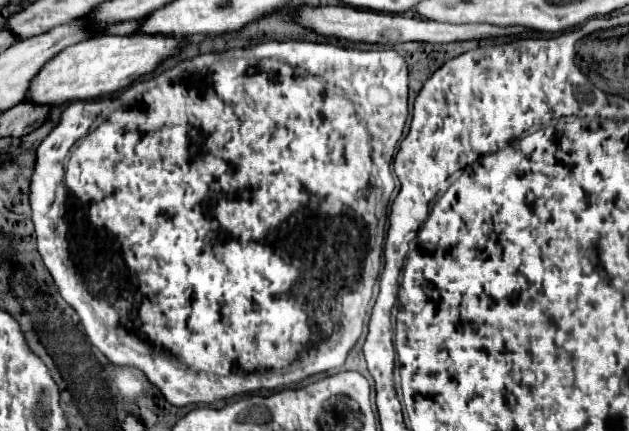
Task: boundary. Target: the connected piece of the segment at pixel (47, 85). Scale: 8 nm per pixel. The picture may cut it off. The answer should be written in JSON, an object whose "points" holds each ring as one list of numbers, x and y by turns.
{"points":[[100,35,80,41,76,45,66,47,58,55,54,55,42,71,30,81,26,91,26,101,34,105,62,105,66,101,76,99,96,99,106,93,114,93,122,87,128,87,140,75,146,75,156,69,156,65,174,55,184,45,184,39,164,37,164,35]]}

